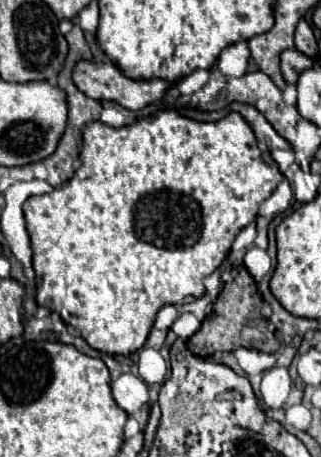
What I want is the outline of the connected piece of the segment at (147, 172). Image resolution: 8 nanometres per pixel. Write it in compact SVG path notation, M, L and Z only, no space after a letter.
M158 110L156 114L148 118L140 118L134 124L112 128L102 122L90 122L84 128L82 134L82 150L80 150L80 162L82 166L74 172L70 182L66 182L60 188L54 188L50 194L44 196L30 196L24 202L24 218L26 218L26 230L32 240L32 252L34 252L34 272L36 272L36 302L38 306L44 306L48 310L54 310L62 316L62 320L76 330L80 330L82 338L90 344L90 348L106 352L106 354L122 354L130 356L138 352L148 332L154 324L156 312L166 304L180 304L186 296L200 298L204 294L204 278L210 276L222 260L228 256L232 240L236 234L254 222L260 204L272 194L272 190L284 180L282 172L278 170L278 164L264 152L260 152L254 132L250 130L248 122L238 114L230 112L226 118L218 122L196 122L186 116L180 116L176 110Z

